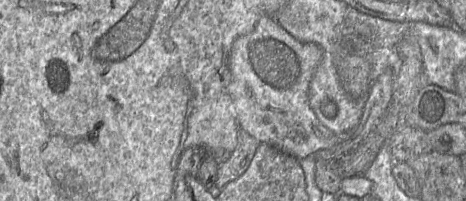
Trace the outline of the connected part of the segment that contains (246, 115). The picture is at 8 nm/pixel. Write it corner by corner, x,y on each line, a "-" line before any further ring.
275,16
261,17
252,32
238,37
229,55
231,81
228,92
241,133
248,133
260,143
275,147
297,159
336,146
341,141
340,137
320,123
308,99
309,85
322,56
320,46
295,39
277,22

